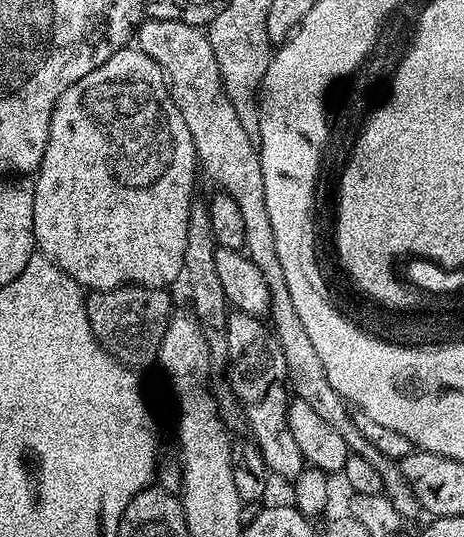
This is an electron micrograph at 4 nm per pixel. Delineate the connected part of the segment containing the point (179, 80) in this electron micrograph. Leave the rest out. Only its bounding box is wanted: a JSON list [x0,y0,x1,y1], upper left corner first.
[134,18,422,520]

